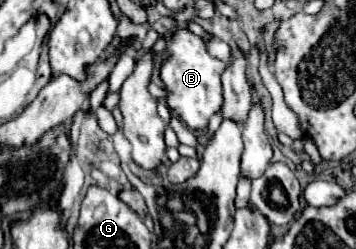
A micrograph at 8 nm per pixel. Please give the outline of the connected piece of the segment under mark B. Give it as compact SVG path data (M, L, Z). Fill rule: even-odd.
M177 27L165 33L167 35L167 49L171 51L171 59L161 65L161 79L165 87L169 89L169 109L181 117L181 121L189 129L205 129L211 115L221 109L223 97L221 97L221 73L227 67L223 61L211 57L203 45L203 39L193 35L191 31ZM175 33L173 39L169 35Z

